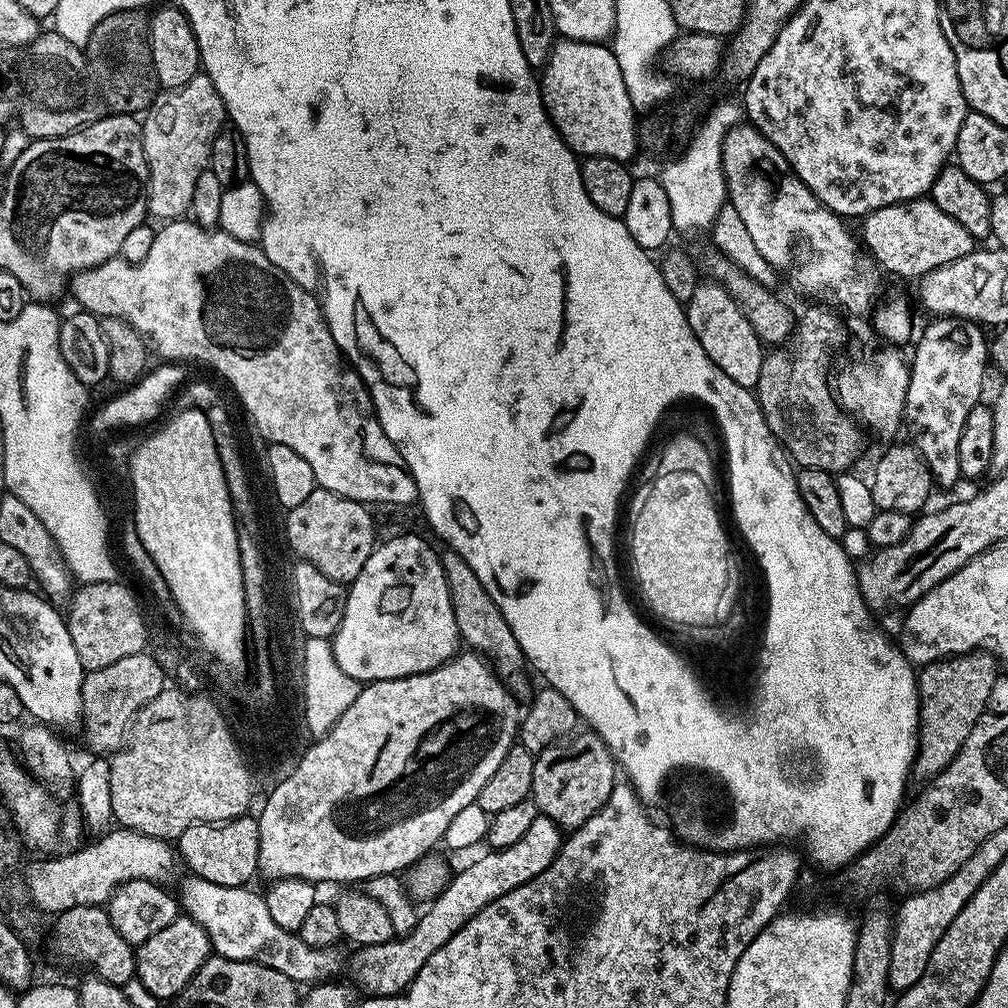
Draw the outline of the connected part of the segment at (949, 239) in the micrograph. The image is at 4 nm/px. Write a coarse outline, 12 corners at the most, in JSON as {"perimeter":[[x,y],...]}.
{"perimeter":[[930,198],[863,217],[886,271],[919,278],[974,250]]}

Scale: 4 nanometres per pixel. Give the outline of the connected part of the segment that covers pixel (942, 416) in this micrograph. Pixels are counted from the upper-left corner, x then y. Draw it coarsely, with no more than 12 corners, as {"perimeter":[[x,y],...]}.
{"perimeter":[[942,316],[910,356],[902,419],[937,485],[990,368],[985,329]]}

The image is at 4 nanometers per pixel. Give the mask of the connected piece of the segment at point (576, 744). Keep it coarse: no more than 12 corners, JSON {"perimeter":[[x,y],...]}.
{"perimeter":[[580,730],[536,756],[539,815],[575,830],[604,805],[618,765]]}

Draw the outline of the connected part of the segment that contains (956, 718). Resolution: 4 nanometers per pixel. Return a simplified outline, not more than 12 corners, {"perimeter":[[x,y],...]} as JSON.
{"perimeter":[[988,650],[919,669],[911,770],[927,782],[985,715],[998,672]]}

